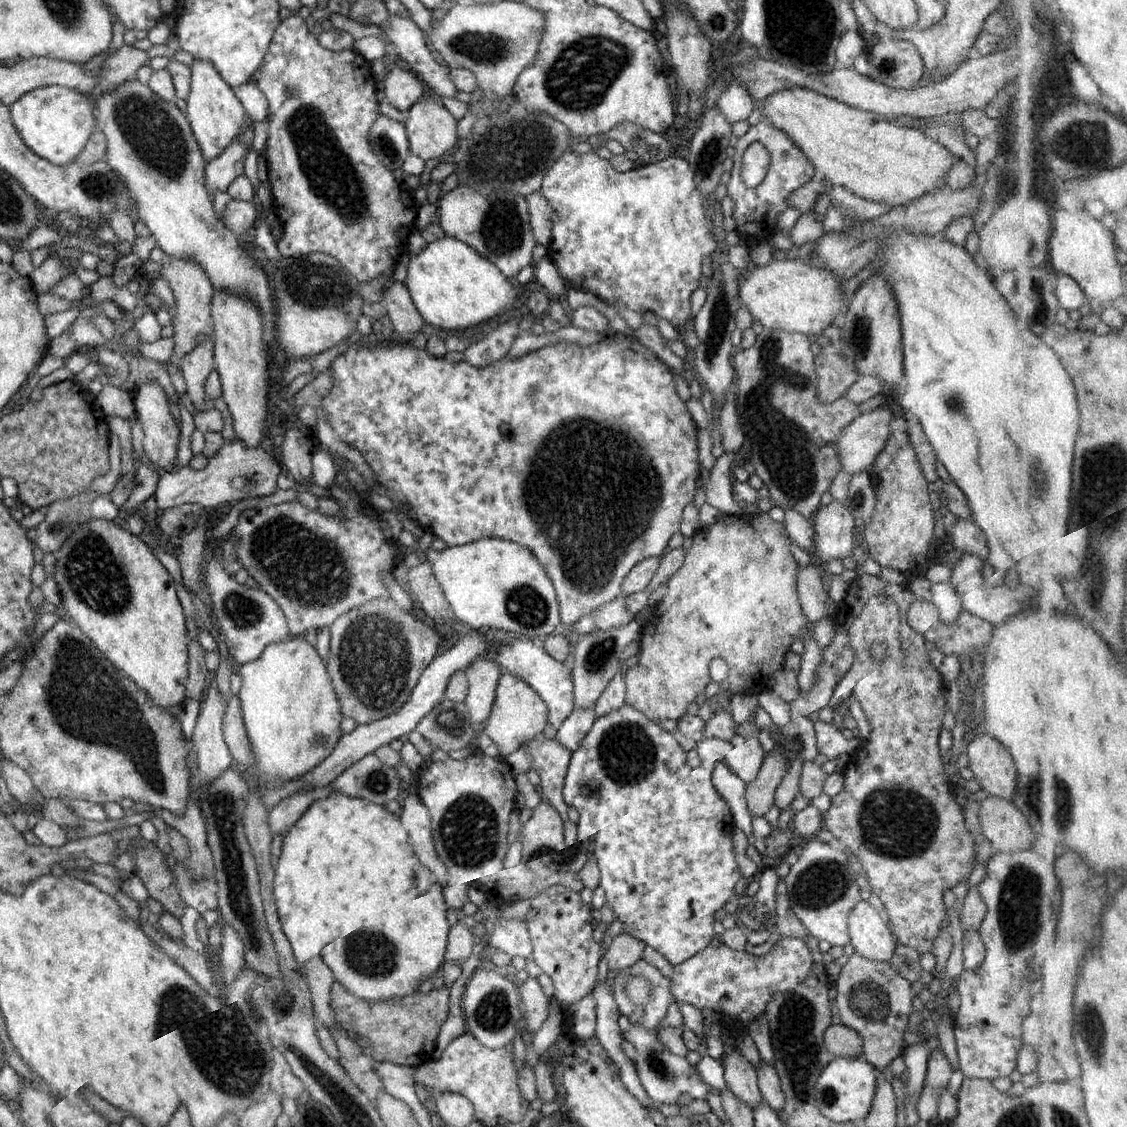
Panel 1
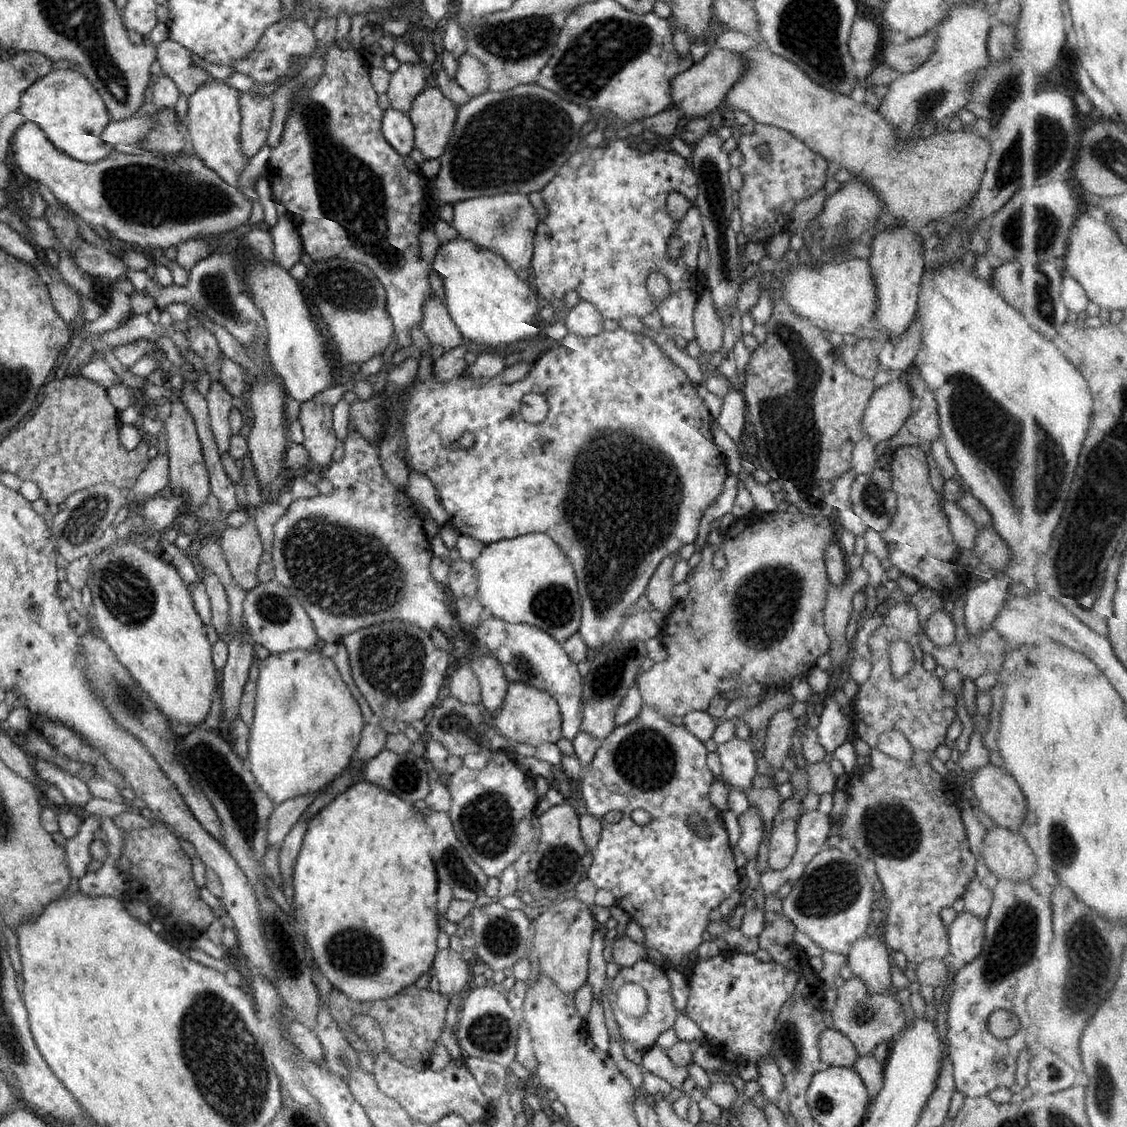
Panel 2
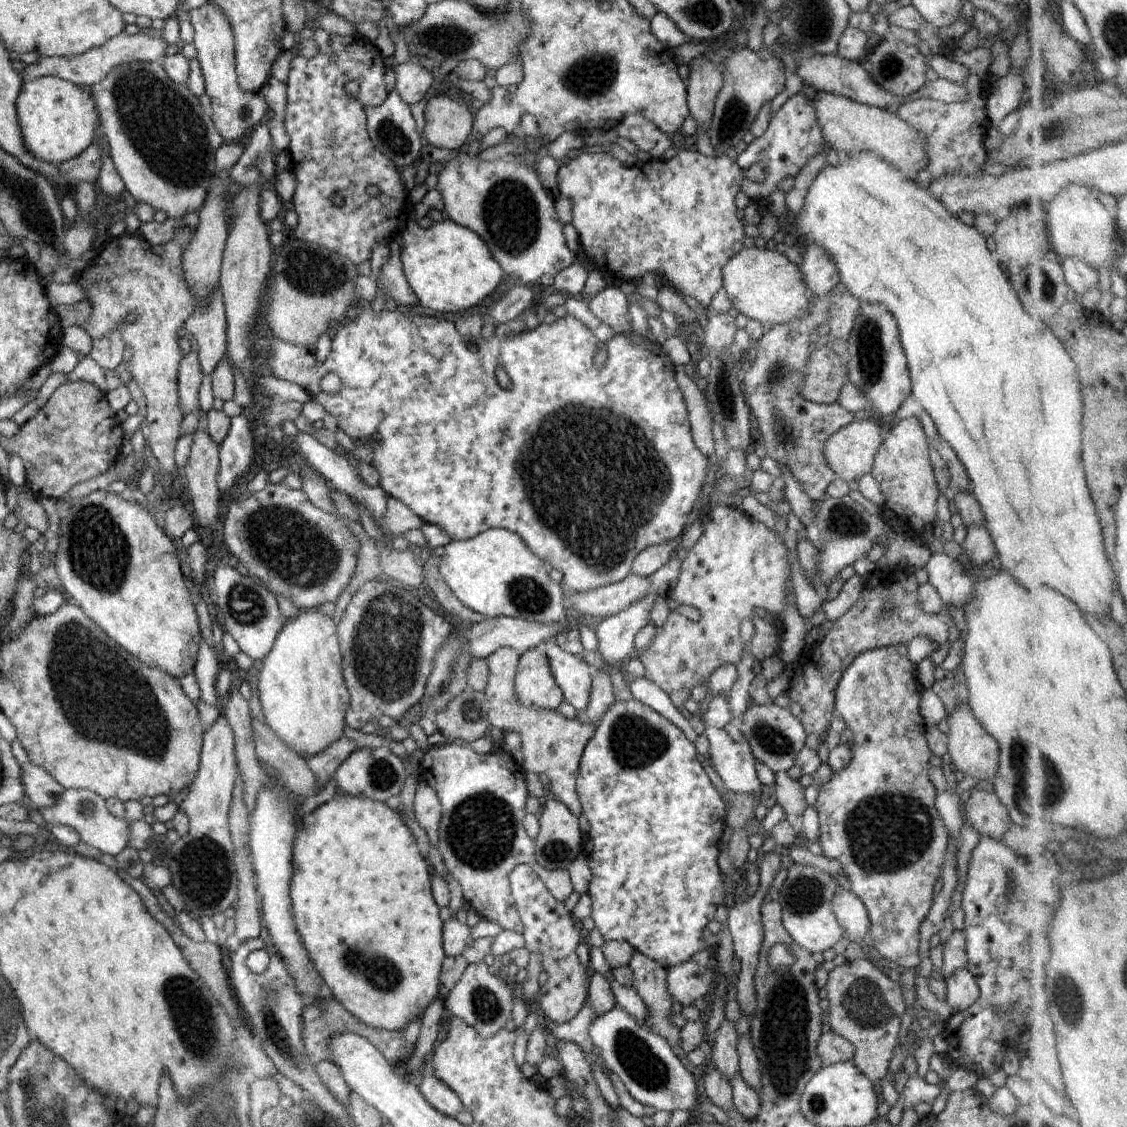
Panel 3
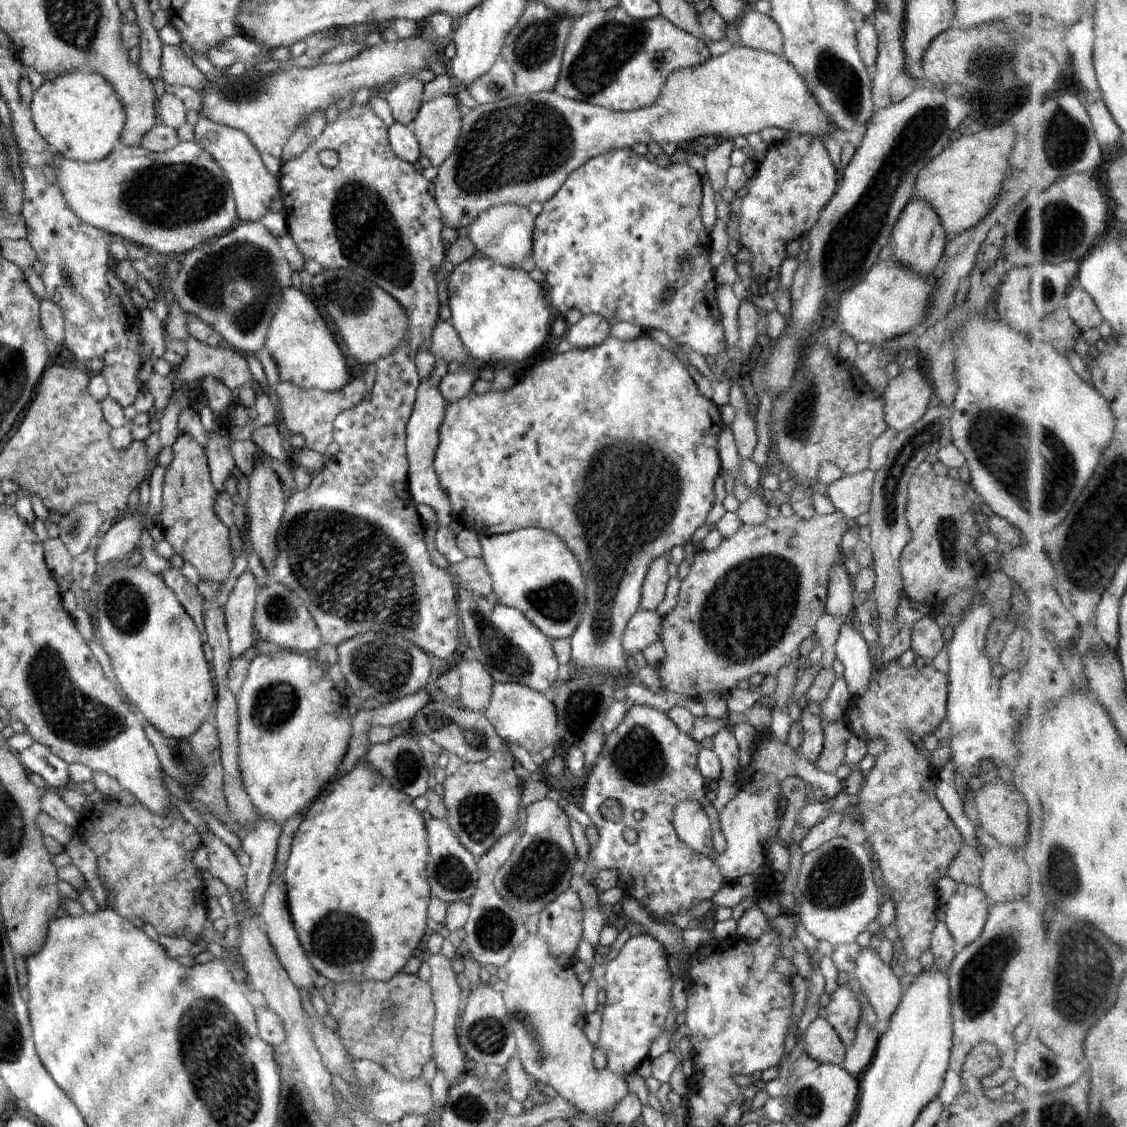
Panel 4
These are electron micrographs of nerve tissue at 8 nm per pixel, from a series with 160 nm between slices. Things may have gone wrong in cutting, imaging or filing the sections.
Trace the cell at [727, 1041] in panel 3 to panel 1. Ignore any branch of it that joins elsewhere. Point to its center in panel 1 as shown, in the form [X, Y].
[741, 1077]

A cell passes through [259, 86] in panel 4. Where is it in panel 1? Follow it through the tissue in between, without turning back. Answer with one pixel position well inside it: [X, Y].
[220, 173]

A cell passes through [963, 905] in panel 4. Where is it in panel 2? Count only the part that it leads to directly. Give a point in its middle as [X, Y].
[967, 933]

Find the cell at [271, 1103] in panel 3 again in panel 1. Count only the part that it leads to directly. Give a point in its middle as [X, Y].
[261, 1118]

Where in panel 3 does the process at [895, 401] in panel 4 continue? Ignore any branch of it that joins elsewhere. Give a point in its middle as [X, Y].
[851, 453]

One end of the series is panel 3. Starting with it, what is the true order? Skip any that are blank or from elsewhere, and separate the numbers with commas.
3, 1, 2, 4

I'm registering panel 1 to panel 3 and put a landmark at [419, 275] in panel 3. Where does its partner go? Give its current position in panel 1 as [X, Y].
[408, 281]

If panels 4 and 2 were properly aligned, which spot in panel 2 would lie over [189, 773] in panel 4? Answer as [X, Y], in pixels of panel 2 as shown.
[197, 777]

